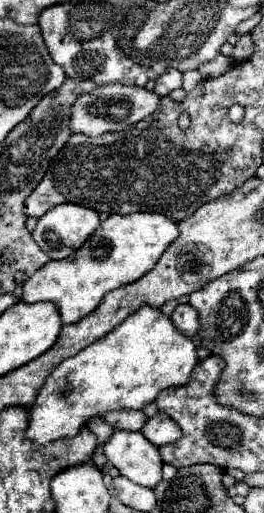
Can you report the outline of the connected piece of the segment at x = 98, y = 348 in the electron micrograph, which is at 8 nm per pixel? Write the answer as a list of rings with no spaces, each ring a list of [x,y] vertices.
[[[141,308],[135,316],[129,316],[103,340],[83,348],[83,352],[63,360],[55,372],[47,378],[47,384],[39,390],[35,404],[29,408],[29,426],[25,430],[25,438],[43,446],[47,442],[55,442],[59,438],[71,438],[79,434],[91,418],[99,418],[111,410],[143,410],[151,404],[161,390],[187,384],[191,370],[197,364],[197,350],[189,336],[183,336],[171,324],[171,318],[155,308]]]

